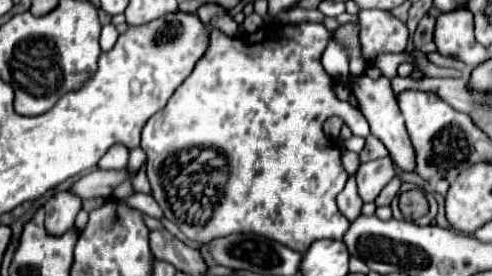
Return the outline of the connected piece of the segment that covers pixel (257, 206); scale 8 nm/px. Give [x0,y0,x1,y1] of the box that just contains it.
[142,22,370,252]

